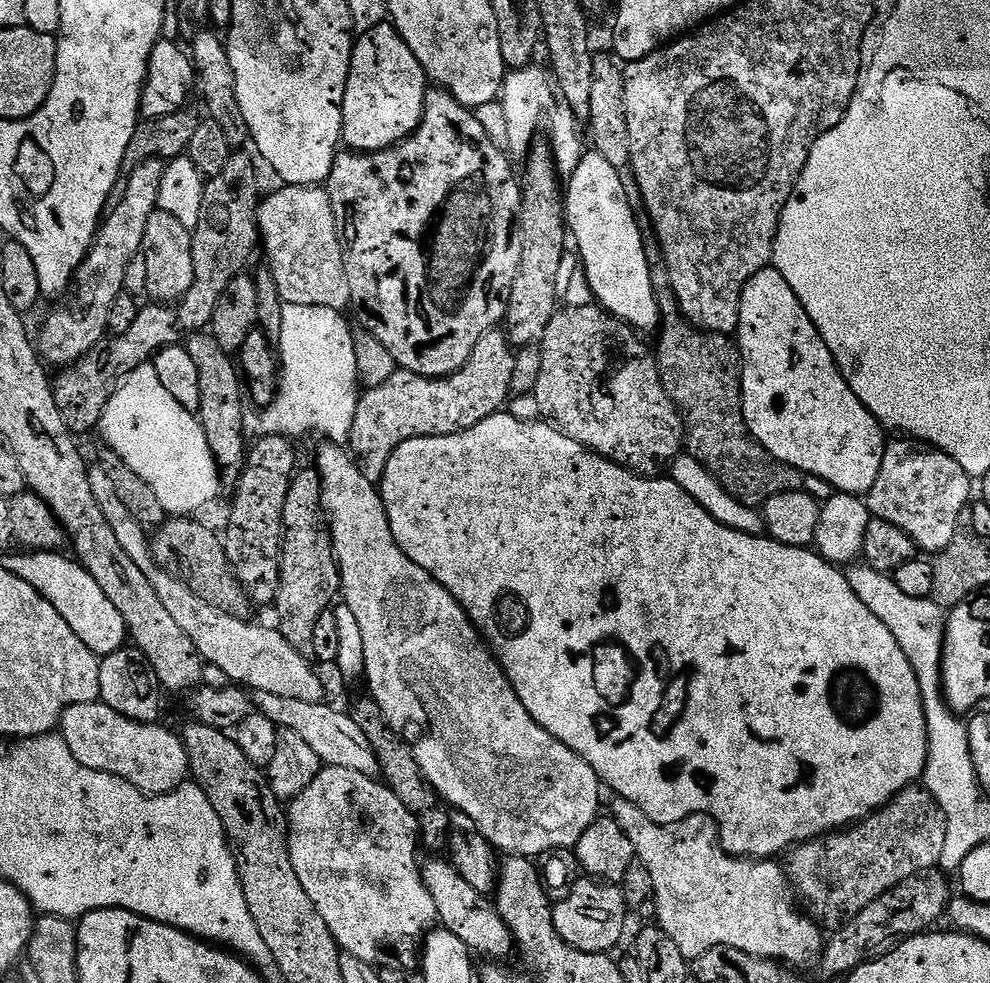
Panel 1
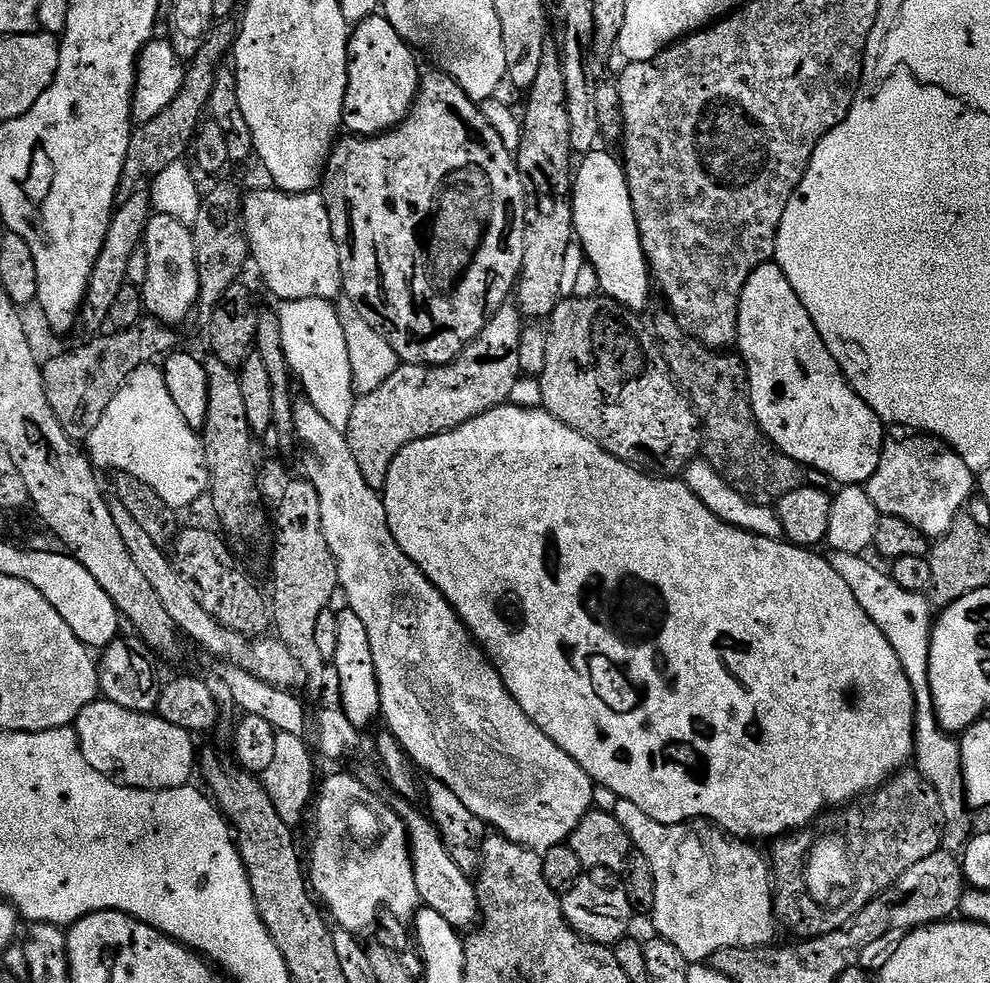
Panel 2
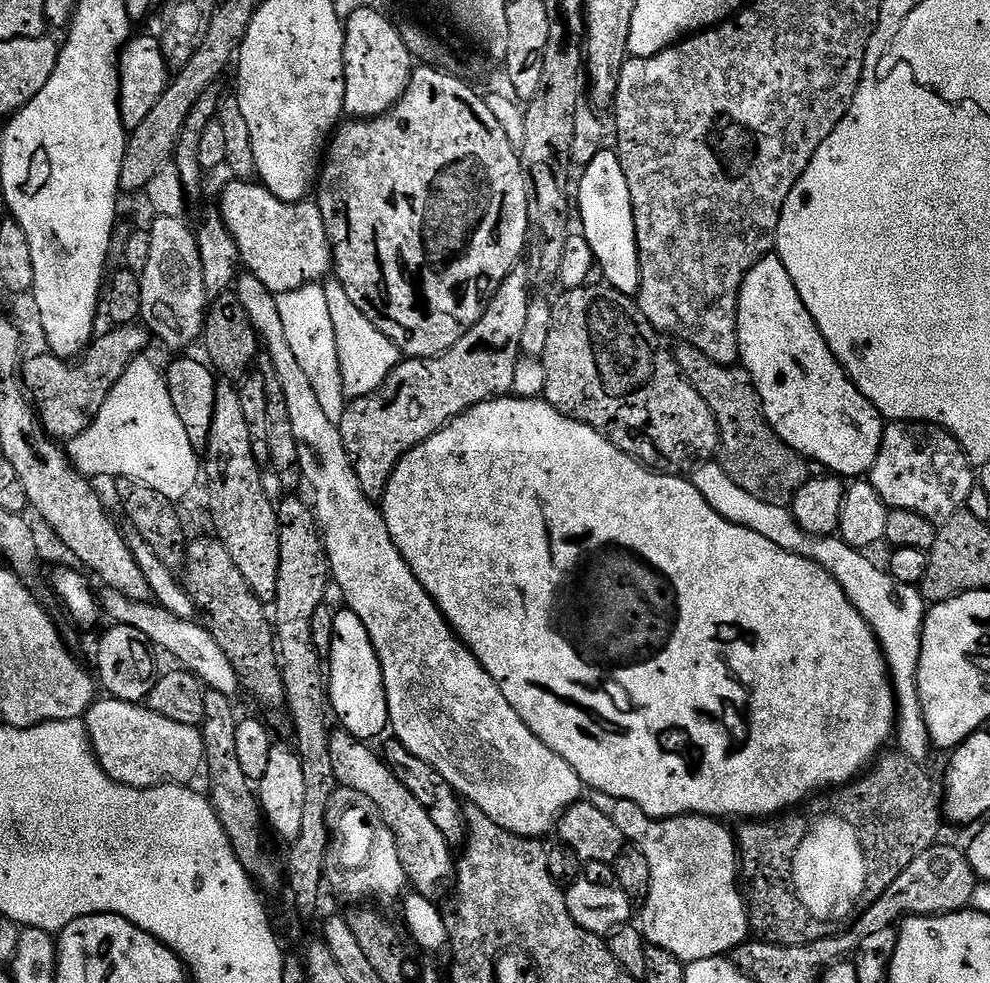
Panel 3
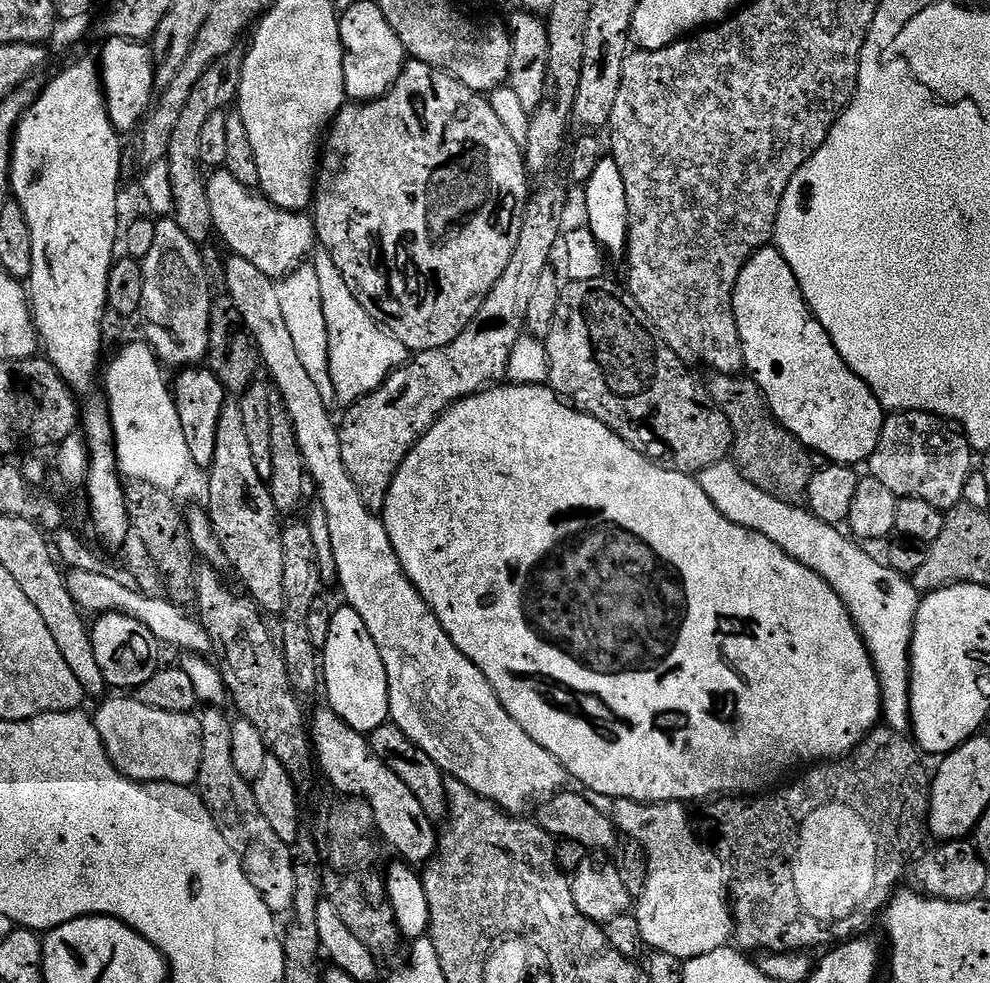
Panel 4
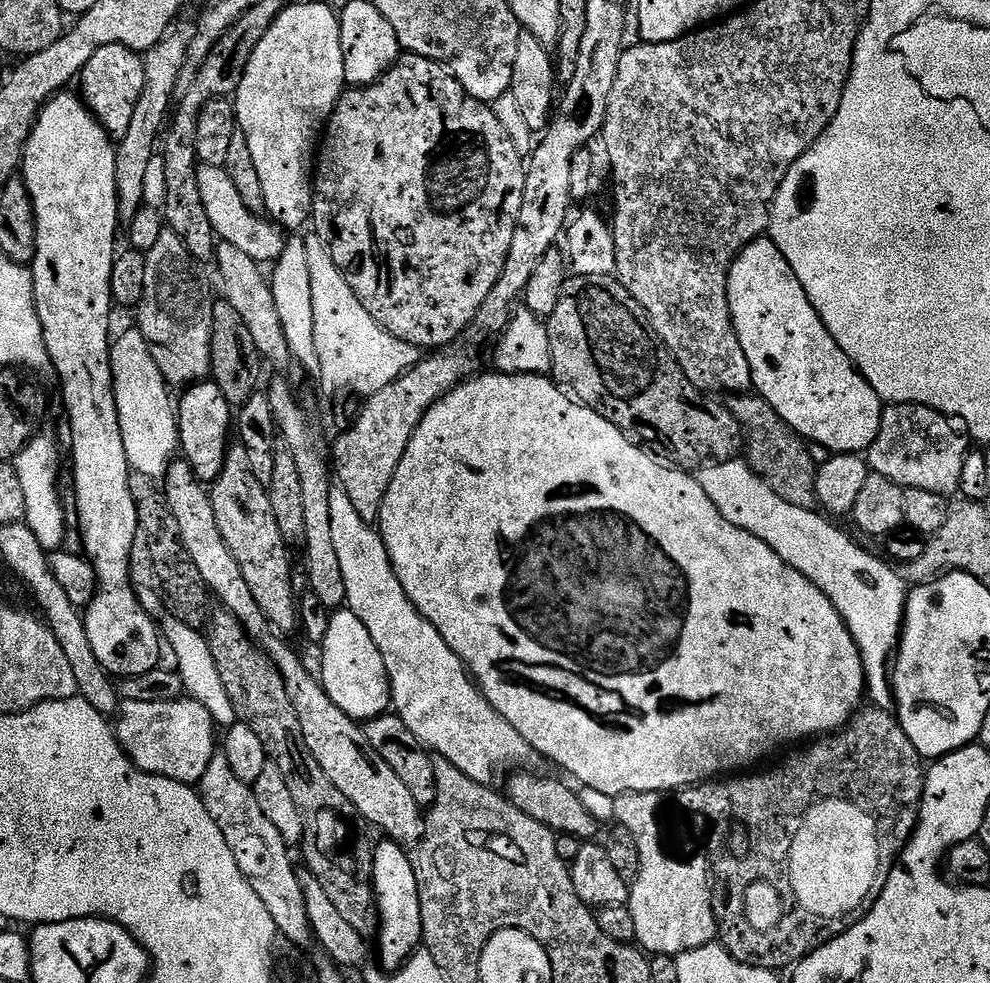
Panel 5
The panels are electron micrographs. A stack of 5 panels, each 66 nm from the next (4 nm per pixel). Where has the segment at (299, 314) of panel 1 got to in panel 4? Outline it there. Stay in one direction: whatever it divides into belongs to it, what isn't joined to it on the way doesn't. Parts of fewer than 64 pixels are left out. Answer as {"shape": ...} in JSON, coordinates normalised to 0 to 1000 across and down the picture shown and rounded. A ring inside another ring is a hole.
{"shape":[[[300,272],[280,288],[279,294],[281,303],[285,306],[285,320],[289,322],[289,332],[293,332],[293,340],[297,343],[297,356],[301,356],[305,372],[309,372],[313,385],[317,385],[317,393],[321,393],[321,401],[325,401],[325,409],[332,413],[338,412],[339,398],[333,385],[329,319],[325,319],[325,299],[321,295],[321,279],[318,272]]]}

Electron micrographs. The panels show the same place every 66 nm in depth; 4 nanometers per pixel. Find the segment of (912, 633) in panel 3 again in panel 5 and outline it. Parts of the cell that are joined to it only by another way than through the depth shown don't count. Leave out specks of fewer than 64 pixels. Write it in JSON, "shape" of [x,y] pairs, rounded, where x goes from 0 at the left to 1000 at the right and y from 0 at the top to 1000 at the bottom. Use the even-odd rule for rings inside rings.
{"shape":[[[751,467],[708,476],[705,487],[733,531],[741,531],[741,535],[762,543],[762,547],[770,547],[794,576],[802,576],[806,584],[814,584],[814,588],[842,612],[842,621],[851,625],[871,665],[876,711],[886,720],[900,721],[903,709],[899,677],[909,658],[913,615],[917,613],[918,604],[904,577],[872,562],[851,538],[840,534],[843,532],[835,524],[791,510]]]}

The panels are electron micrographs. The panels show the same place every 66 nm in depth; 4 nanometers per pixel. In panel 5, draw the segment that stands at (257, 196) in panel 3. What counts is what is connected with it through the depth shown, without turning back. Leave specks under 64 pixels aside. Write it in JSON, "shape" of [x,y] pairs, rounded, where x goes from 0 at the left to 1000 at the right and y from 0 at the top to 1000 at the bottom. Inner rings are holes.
{"shape":[[[202,167],[198,176],[200,177],[200,193],[204,193],[204,205],[208,210],[212,230],[216,230],[219,241],[225,247],[244,254],[244,258],[257,262],[257,267],[264,271],[271,271],[282,264],[289,247],[288,233],[274,223],[268,222],[264,217],[255,216],[253,210],[244,205],[236,184],[232,181],[232,177],[228,177],[226,170]]]}

